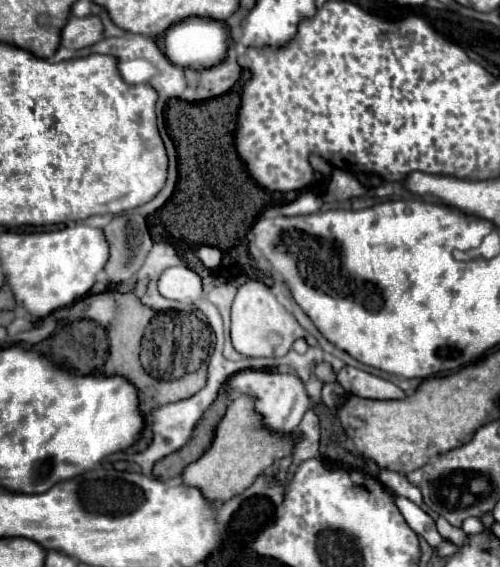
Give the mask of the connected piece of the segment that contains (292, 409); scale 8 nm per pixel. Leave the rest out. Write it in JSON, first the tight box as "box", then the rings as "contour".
{"box":[227,371,311,433],"contour":[[[241,371],[237,375],[233,375],[227,383],[227,393],[231,391],[241,391],[241,393],[249,393],[257,399],[255,409],[257,413],[263,415],[263,423],[267,429],[273,431],[281,431],[281,433],[289,433],[295,431],[303,413],[309,409],[311,399],[307,395],[307,389],[303,385],[303,381],[297,375],[291,373],[269,373],[269,371]]]}

